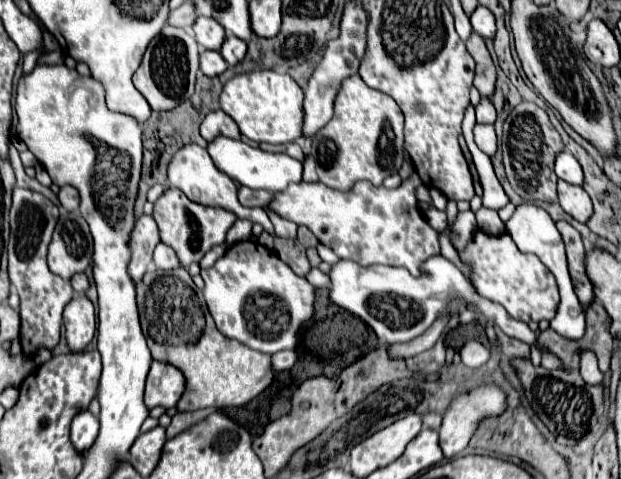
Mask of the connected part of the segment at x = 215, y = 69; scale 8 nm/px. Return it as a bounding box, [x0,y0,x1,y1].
[201,51,227,77]

